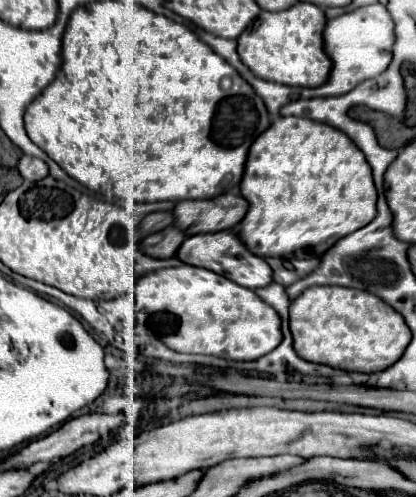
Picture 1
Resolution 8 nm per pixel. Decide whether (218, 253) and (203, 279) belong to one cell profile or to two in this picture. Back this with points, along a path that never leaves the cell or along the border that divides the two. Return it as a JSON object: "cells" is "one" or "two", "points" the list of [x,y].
{"cells":"two","points":[[183,263],[206,268],[234,282]]}

